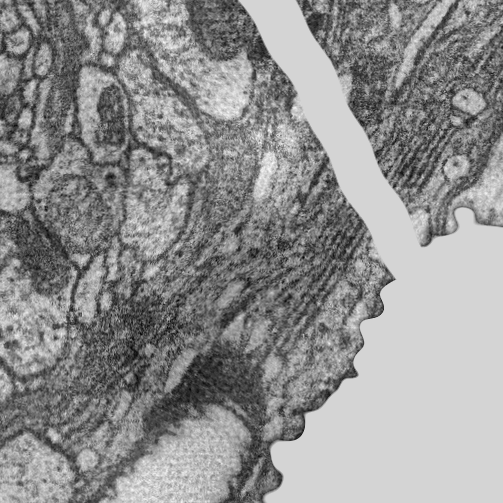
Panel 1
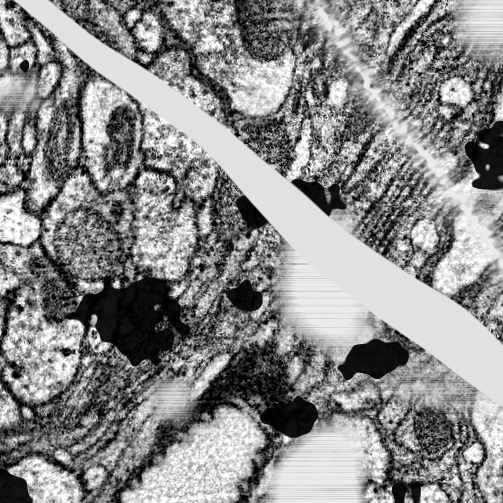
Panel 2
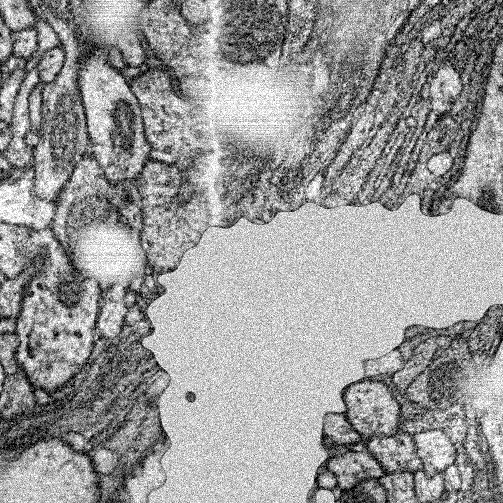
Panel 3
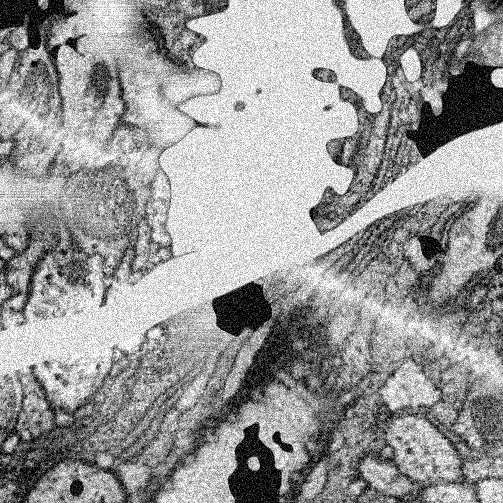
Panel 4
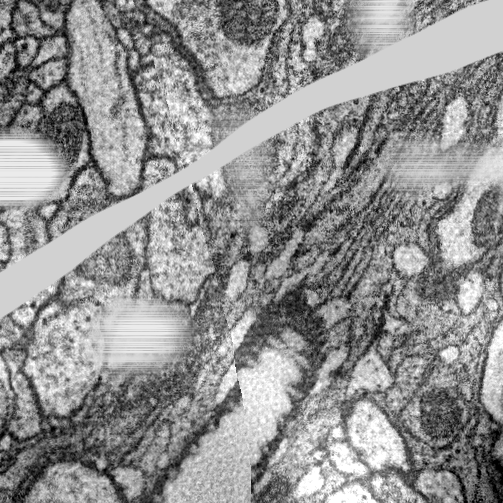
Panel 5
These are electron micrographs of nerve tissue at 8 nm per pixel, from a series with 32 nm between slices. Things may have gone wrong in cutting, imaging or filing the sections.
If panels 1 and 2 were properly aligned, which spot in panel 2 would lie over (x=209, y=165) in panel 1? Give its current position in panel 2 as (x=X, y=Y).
(x=215, y=186)

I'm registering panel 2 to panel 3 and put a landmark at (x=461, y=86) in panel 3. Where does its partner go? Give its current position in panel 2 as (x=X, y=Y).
(x=471, y=94)

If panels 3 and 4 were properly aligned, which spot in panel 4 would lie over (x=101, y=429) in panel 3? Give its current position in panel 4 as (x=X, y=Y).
(x=126, y=444)

